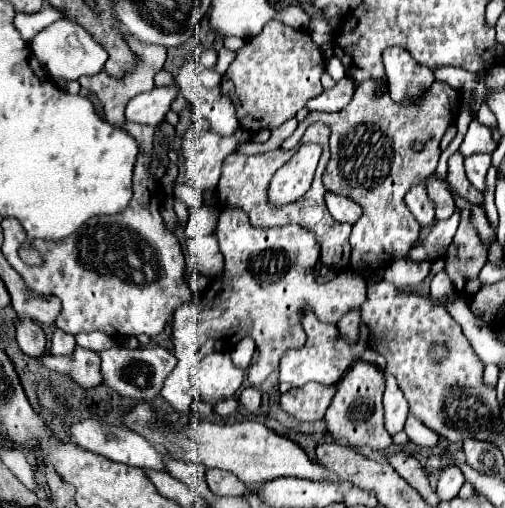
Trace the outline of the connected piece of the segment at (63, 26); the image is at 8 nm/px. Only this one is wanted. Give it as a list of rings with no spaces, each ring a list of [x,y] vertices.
[[[56,20],[54,24],[50,24],[48,28],[40,30],[32,42],[32,54],[38,58],[38,62],[42,64],[42,68],[54,78],[54,80],[78,80],[80,76],[92,76],[98,74],[104,66],[104,62],[108,60],[106,50],[94,42],[94,38],[76,22],[72,20]]]

